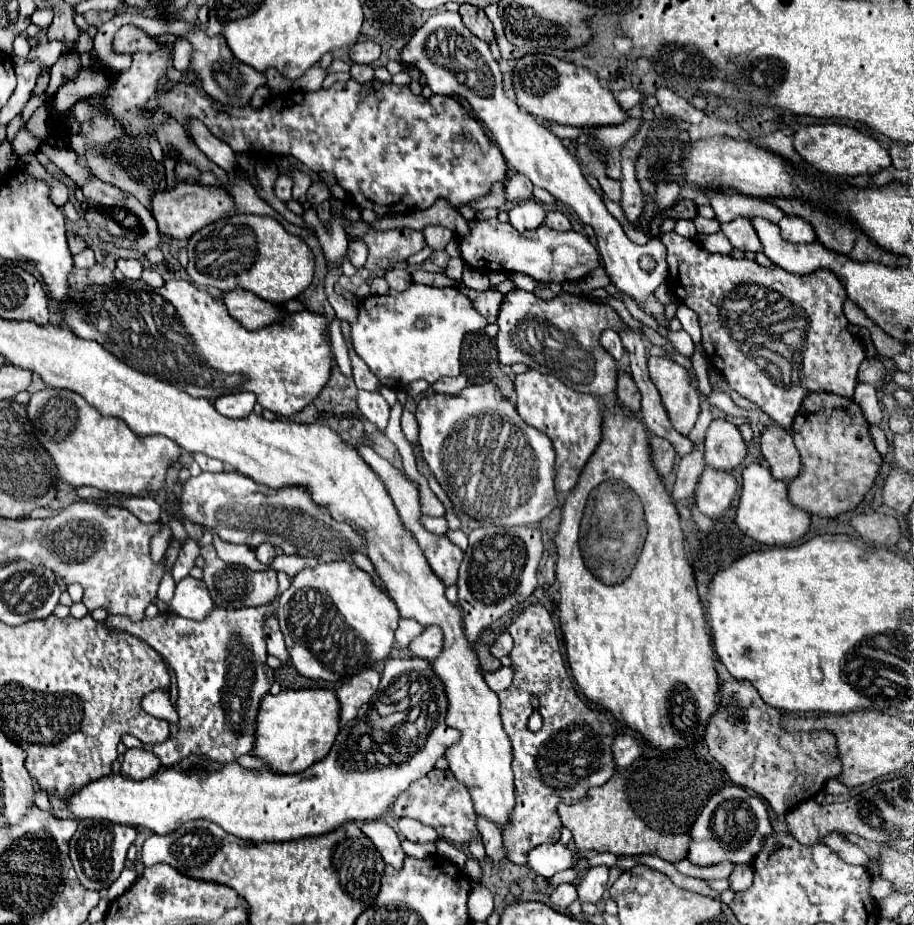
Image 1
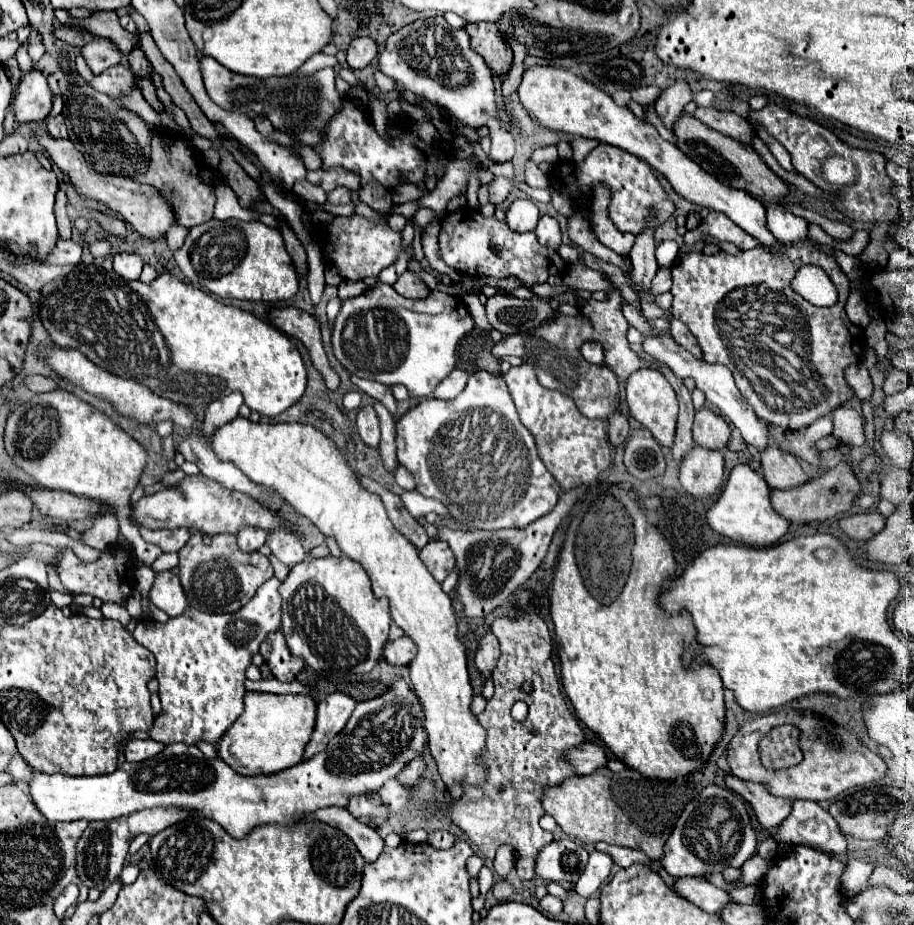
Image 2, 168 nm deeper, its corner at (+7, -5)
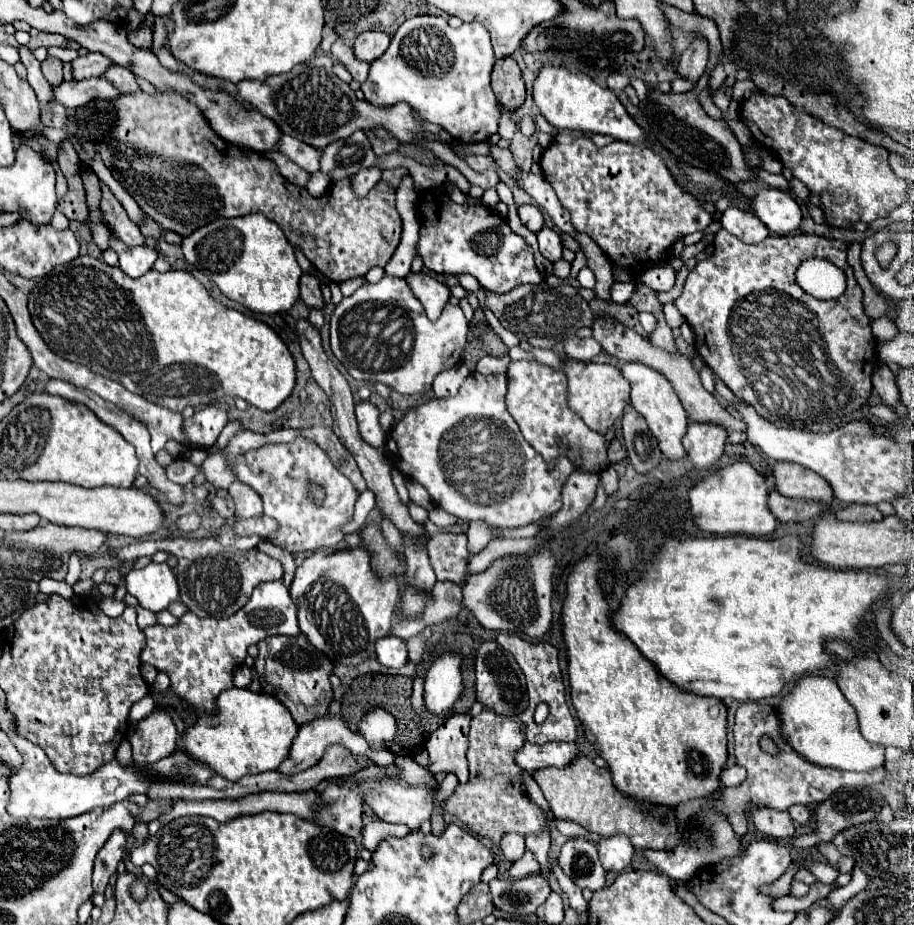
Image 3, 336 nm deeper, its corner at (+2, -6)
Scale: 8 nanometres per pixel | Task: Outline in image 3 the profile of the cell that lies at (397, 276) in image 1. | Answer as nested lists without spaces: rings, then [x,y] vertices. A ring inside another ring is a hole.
[[[410,272],[406,276],[412,292],[416,294],[416,298],[422,302],[426,314],[430,316],[430,320],[436,320],[442,312],[442,308],[448,304],[450,298],[450,288],[442,282],[438,282],[434,276],[424,274],[424,272]]]

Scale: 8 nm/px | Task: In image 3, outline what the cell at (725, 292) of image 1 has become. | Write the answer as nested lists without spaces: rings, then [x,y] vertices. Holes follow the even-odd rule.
[[[720,230],[714,236],[714,254],[700,260],[688,274],[676,306],[696,334],[694,344],[702,360],[740,400],[746,400],[746,404],[756,408],[756,412],[770,422],[782,420],[782,426],[794,422],[830,422],[856,412],[872,394],[872,372],[876,368],[876,340],[870,330],[872,318],[864,312],[862,288],[846,262],[846,244],[840,240],[828,240],[814,234],[790,234],[768,236],[760,244],[744,244],[726,230]],[[808,258],[822,258],[844,270],[848,280],[844,296],[836,300],[818,300],[796,284],[794,274]],[[770,320],[794,320],[806,338],[778,338],[768,332]]]

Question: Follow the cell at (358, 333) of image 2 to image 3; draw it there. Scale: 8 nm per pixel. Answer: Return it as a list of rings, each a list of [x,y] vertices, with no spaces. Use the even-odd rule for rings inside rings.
[[[384,274],[384,278],[376,284],[364,282],[352,296],[342,298],[342,302],[334,308],[330,318],[330,346],[334,356],[348,370],[348,374],[358,382],[388,384],[394,392],[400,392],[400,394],[428,392],[432,386],[432,380],[442,370],[452,368],[460,362],[462,350],[468,340],[466,334],[468,334],[468,322],[464,318],[462,308],[446,304],[440,318],[432,322],[428,320],[420,300],[414,296],[408,282],[404,278],[396,278],[388,274]]]

